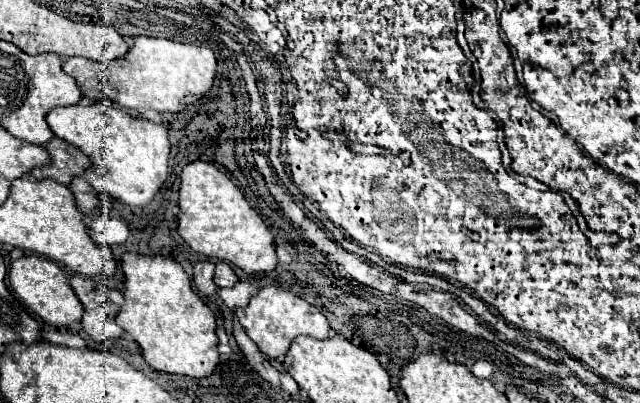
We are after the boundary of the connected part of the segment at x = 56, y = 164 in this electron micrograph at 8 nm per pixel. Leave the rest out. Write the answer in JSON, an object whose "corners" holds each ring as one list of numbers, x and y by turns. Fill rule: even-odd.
{"corners":[[51,138,45,148,49,150,51,162,49,166,39,166,29,170,29,176,33,178,53,178,59,184,69,184,71,178,81,176,81,172,85,170,85,166,89,164,89,158,75,148,73,144,61,140,61,138]]}

